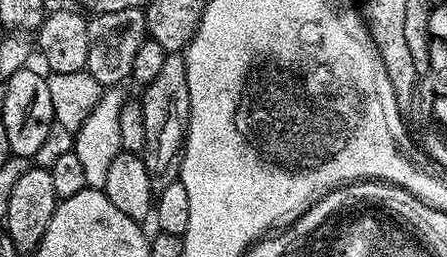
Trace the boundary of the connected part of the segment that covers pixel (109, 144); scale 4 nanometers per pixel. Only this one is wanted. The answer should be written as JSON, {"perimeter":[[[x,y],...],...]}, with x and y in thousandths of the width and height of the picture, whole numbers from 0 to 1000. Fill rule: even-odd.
{"perimeter":[[[264,335],[239,339],[221,381],[219,409],[188,459],[186,482],[163,525],[143,490],[123,479],[116,506],[107,506],[107,537],[98,537],[98,568],[89,568],[89,584],[72,611],[74,634],[89,654],[112,654],[116,630],[134,615],[134,599],[152,599],[161,584],[170,615],[179,615],[179,650],[188,661],[195,720],[228,735],[233,693],[242,693],[242,658],[251,650],[251,615],[275,588],[268,553],[268,428],[286,374],[273,350]]]}

